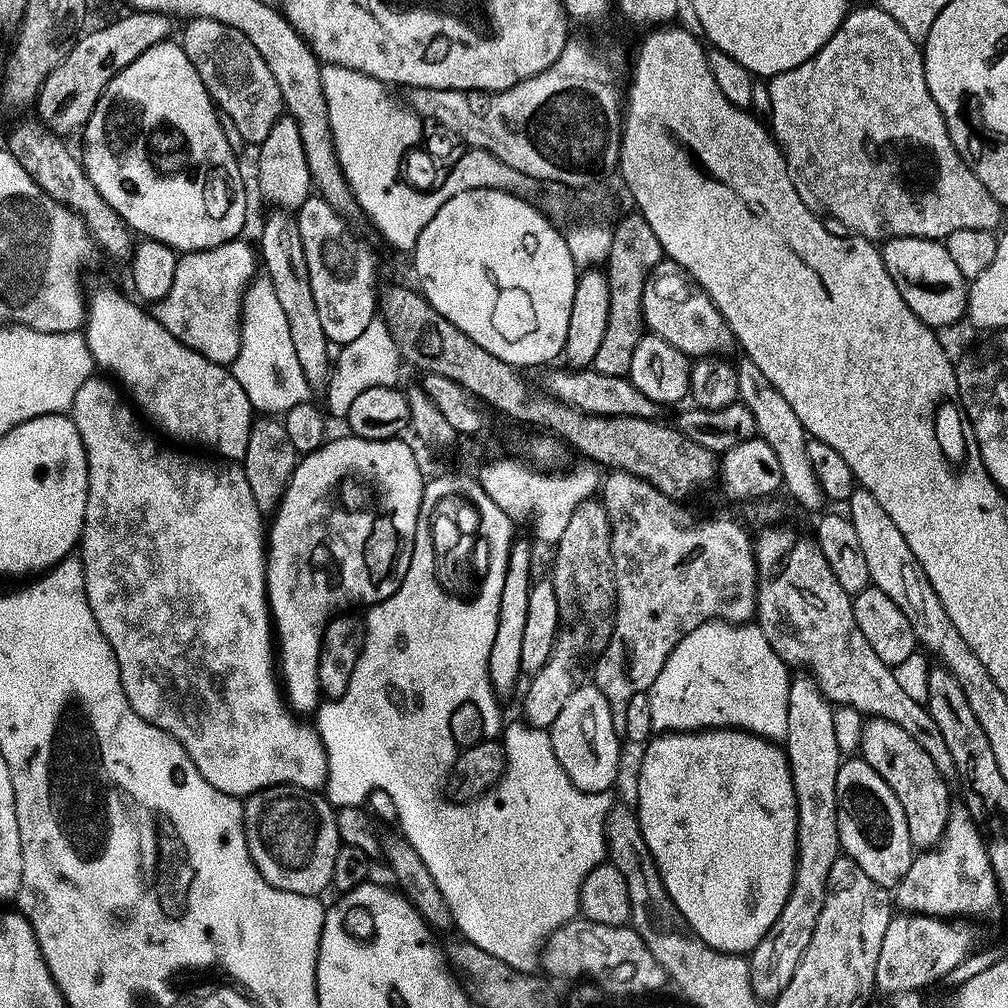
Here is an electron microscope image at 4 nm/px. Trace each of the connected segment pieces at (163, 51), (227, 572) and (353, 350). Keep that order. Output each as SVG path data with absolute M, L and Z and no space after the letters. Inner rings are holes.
M172 43L155 44L146 50L146 54L134 58L130 66L123 68L109 82L82 129L82 163L98 194L102 194L102 198L126 221L133 233L162 242L183 254L237 239L243 233L240 231L248 216L248 192L244 189L244 178L216 105L208 97L202 78L198 78L198 70L194 70L190 58L186 58L183 47ZM176 190L180 194L180 206L184 210L192 210L184 214L180 212L178 220Z
M93 378L82 382L78 394L74 394L70 409L72 421L74 426L78 426L78 434L86 450L88 463L88 497L78 555L84 564L86 598L90 610L114 650L122 690L130 706L138 715L146 718L146 722L169 732L184 747L186 754L190 754L190 762L198 766L198 774L202 774L202 778L206 778L206 782L210 782L214 790L247 798L262 788L274 788L278 784L305 790L323 789L324 783L328 781L326 750L315 727L311 723L303 724L300 721L303 719L297 718L288 707L281 681L278 679L274 625L272 613L268 610L266 586L266 524L265 521L260 521L262 513L254 502L254 494L250 494L250 482L246 482L243 467L231 460L213 458L208 454L191 456L188 452L163 448L142 425L136 424L137 413L131 403L124 404L125 397L121 389L111 379L103 379Z
M383 318L372 320L370 326L366 326L366 330L362 330L362 334L358 334L358 338L354 338L354 342L343 345L339 357L331 365L326 385L327 415L329 417L347 417L350 406L353 404L354 398L358 398L358 394L362 394L374 386L393 387L400 376L400 368L402 369L400 352L396 349L396 343L386 322Z

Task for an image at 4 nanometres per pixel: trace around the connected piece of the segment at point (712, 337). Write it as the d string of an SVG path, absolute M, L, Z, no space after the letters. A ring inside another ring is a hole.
M670 259L661 260L650 273L642 294L642 314L645 329L651 335L670 342L670 346L689 358L716 356L733 347L732 332L712 299L682 266Z

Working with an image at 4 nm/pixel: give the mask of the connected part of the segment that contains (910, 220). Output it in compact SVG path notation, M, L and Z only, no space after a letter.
M853 7L845 15L836 33L809 60L794 66L794 70L779 72L767 81L770 103L773 106L770 131L779 144L784 160L794 173L795 179L813 201L816 199L841 224L839 225L841 229L848 228L844 230L873 242L893 240L896 236L943 241L955 232L992 232L999 229L1002 206L992 197L990 190L986 190L986 186L978 182L976 175L970 171L964 159L958 154L946 130L942 110L938 110L938 102L934 102L934 94L930 94L930 86L926 86L924 53L921 45L912 40L910 34L906 34L906 30L902 30L902 26L898 26L898 22L894 22L894 18L890 18L890 14L886 14L880 7L855 8Z

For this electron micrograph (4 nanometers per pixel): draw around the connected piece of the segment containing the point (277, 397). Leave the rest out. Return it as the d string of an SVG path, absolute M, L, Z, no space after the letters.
M267 274L253 276L252 283L244 292L240 321L240 353L234 358L230 371L232 377L238 382L238 386L246 390L246 398L250 398L252 407L257 413L283 414L309 399L310 385L302 370L302 362L298 362L298 354L294 352L294 342L290 338L290 325L286 323L286 314L278 302L278 294L274 294L274 282L270 282Z

